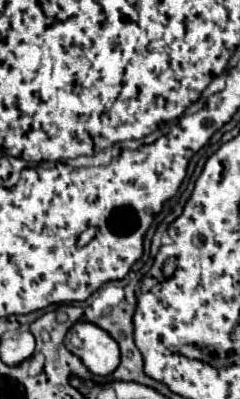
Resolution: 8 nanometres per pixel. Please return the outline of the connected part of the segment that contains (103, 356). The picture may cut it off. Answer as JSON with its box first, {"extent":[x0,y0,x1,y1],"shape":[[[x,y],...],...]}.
{"extent":[65,322,119,376],"shape":[[[77,322],[73,326],[81,338],[81,346],[71,346],[69,338],[65,340],[65,346],[83,360],[83,364],[99,376],[111,374],[119,366],[119,346],[117,342],[97,324],[93,322]]]}

